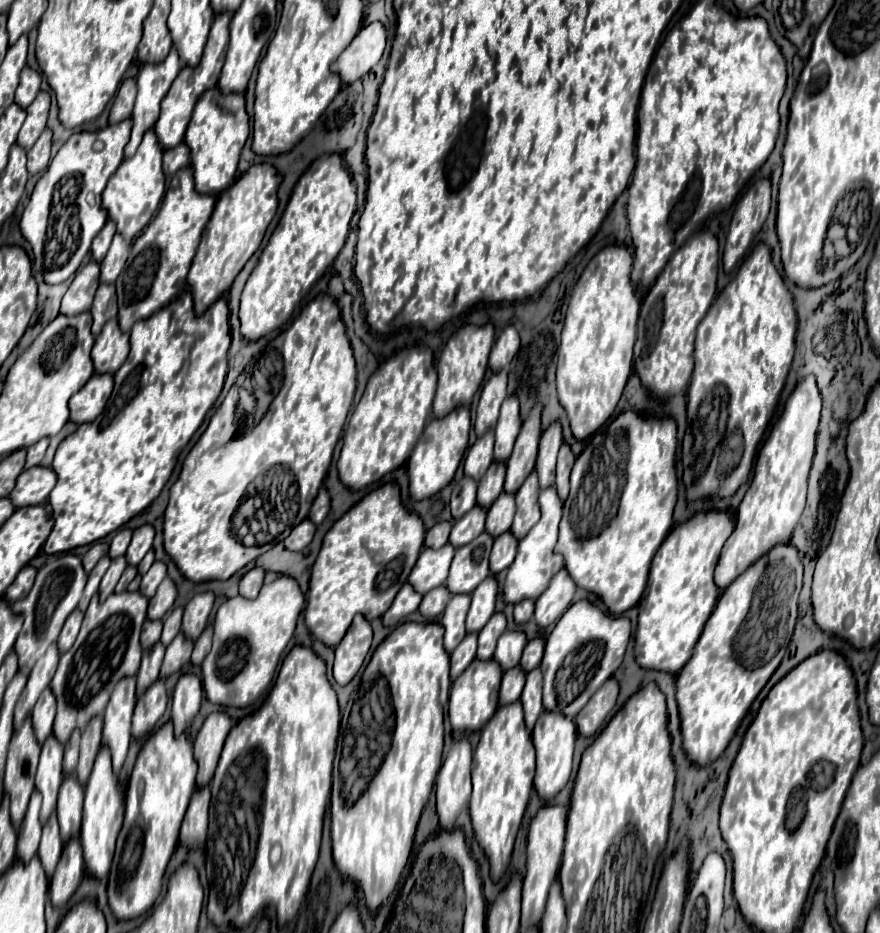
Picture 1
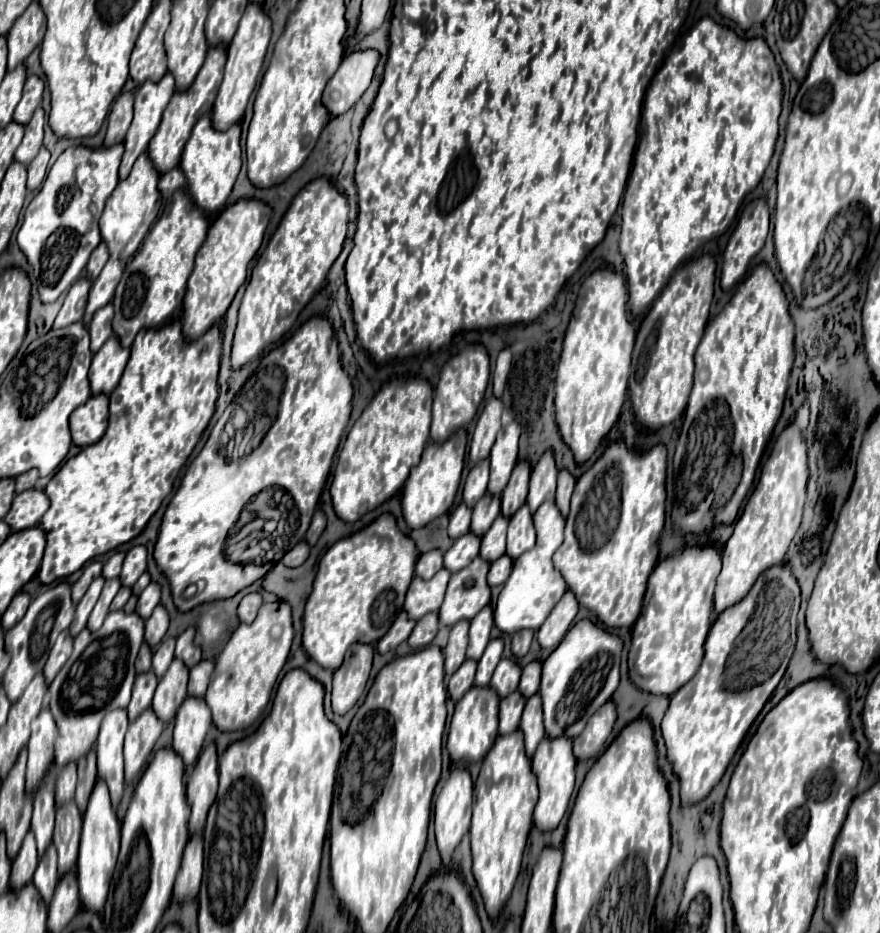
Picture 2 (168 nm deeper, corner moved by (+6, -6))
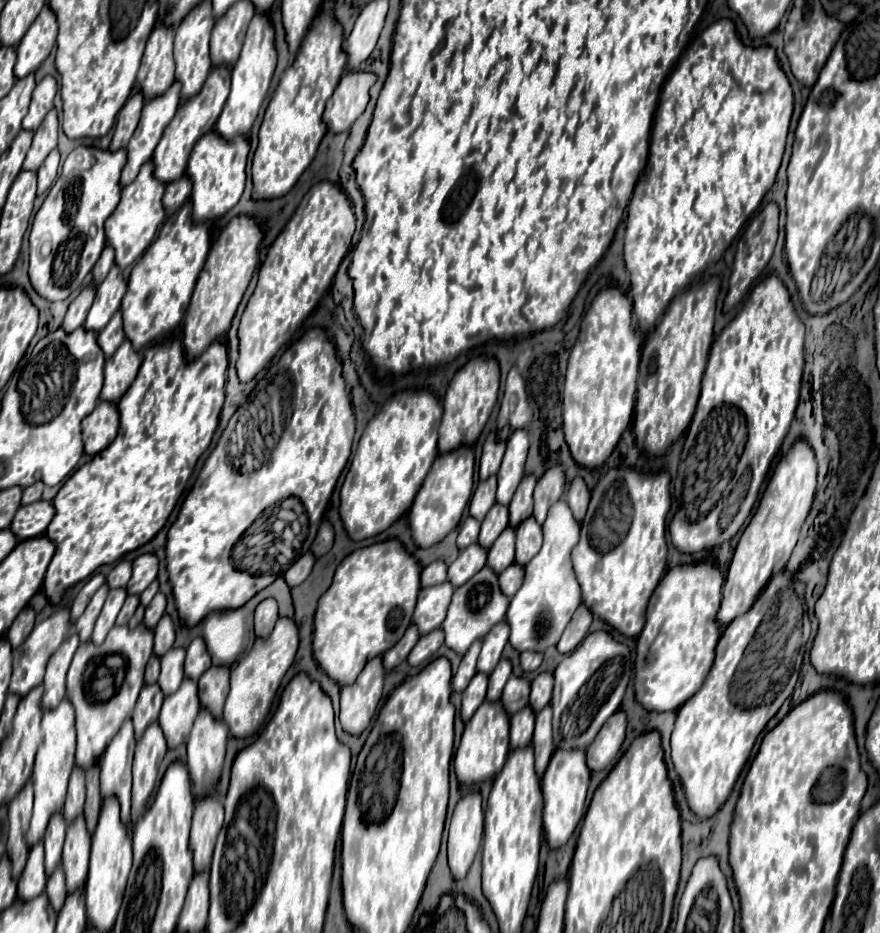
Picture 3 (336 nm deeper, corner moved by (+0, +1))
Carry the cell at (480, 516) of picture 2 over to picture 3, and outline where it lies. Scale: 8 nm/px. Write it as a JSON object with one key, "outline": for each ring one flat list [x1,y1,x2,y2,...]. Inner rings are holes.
{"outline":[[494,505,492,511,486,515,486,519,482,521,482,531,478,537,478,543,484,549,490,549,492,543,500,537,500,533,508,527,508,507,504,505]]}

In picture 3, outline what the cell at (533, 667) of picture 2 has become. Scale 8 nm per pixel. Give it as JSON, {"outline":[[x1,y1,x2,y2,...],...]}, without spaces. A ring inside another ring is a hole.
{"outline":[[540,673,534,681,532,681,532,693,530,693,530,707,534,713,542,711,550,699,552,699,552,685,554,685,554,677,550,673]]}

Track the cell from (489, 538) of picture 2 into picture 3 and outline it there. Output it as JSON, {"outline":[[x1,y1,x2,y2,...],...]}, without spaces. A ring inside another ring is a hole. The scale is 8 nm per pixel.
{"outline":[[506,527,500,535,500,539,496,539,496,543,488,549,488,567,500,575,506,567,510,567,514,563,514,531,512,527]]}

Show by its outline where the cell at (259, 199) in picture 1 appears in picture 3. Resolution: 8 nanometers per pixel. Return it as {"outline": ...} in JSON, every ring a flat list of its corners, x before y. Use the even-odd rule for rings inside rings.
{"outline":[[234,217,220,237,214,241,206,265,198,277,190,307,184,317,184,339,182,345,186,349,188,361,200,357,216,339,224,337,230,329,230,323,236,315,236,309,242,301,242,295,256,271,258,265,258,245,262,239,262,227,258,219,252,217]]}

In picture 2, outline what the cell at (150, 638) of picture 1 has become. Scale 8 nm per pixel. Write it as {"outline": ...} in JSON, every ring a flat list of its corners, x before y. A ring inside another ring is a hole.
{"outline":[[144,642,140,646,140,654,138,654,138,660,136,660,136,670,138,672,146,672,152,668,152,648]]}

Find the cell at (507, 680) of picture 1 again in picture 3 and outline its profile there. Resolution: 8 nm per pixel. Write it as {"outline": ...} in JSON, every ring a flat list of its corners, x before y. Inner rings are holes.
{"outline":[[524,707,524,711,520,711,520,715,512,715,510,719,510,747,520,749,520,747,528,747,532,743,532,735,534,735,534,711,530,707]]}

